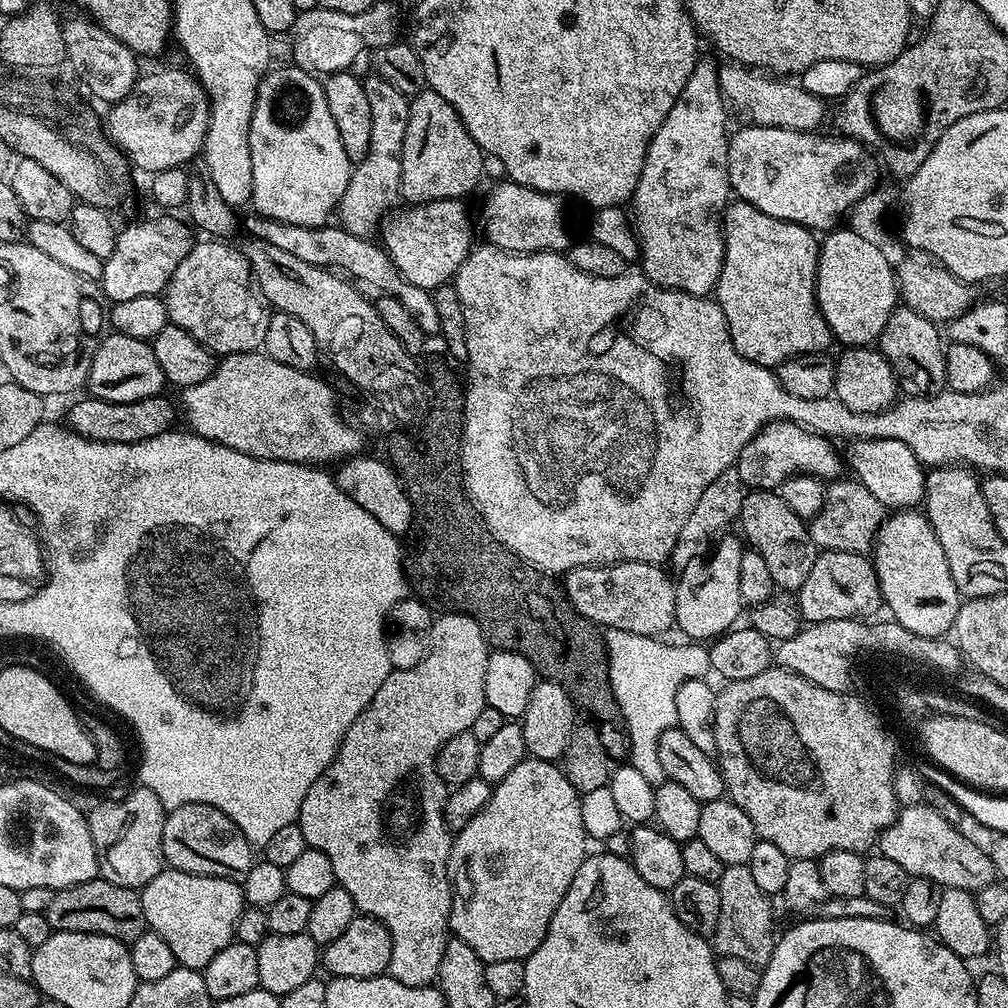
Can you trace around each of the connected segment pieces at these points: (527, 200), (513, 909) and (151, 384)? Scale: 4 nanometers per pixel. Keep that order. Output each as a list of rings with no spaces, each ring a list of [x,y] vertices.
[[[496,182],[491,186],[492,193],[484,204],[483,239],[487,243],[507,252],[563,253],[572,247],[574,236],[568,233],[561,197],[511,182]]]
[[[526,758],[518,762],[518,766],[514,766],[514,770],[510,770],[510,774],[506,774],[506,778],[502,778],[500,784],[493,787],[492,796],[482,811],[474,814],[474,818],[470,818],[470,822],[466,822],[466,826],[455,833],[448,859],[448,879],[452,882],[452,911],[448,913],[450,932],[455,939],[466,942],[466,946],[470,946],[470,950],[474,950],[474,954],[478,954],[478,958],[485,964],[507,960],[525,961],[530,954],[534,954],[534,950],[538,950],[542,938],[546,938],[546,930],[550,926],[550,918],[554,918],[554,910],[558,910],[558,902],[566,898],[566,890],[570,890],[574,874],[578,874],[582,862],[586,859],[586,851],[584,852],[586,833],[580,809],[581,799],[581,793],[577,792],[566,778],[564,769],[559,763]]]
[[[112,332],[105,335],[104,341],[94,354],[94,362],[90,366],[87,391],[95,399],[118,402],[138,402],[142,398],[159,396],[165,391],[166,381],[162,374],[162,366],[158,366],[158,358],[154,358],[154,350],[147,340],[126,338],[126,334]]]

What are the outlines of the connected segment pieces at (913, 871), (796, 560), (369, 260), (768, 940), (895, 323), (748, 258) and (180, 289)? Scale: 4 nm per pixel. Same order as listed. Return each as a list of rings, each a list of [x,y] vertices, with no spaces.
[[[925,802],[918,806],[900,808],[896,821],[884,831],[878,841],[879,855],[894,858],[908,872],[909,877],[921,876],[933,880],[941,889],[957,888],[978,893],[996,879],[991,855],[984,852],[968,836],[963,836],[942,813]]]
[[[749,491],[742,502],[739,526],[741,528],[739,531],[750,545],[751,551],[762,554],[762,558],[766,558],[766,567],[774,577],[777,589],[798,590],[802,582],[806,582],[806,574],[810,574],[814,566],[818,549],[812,540],[809,525],[801,520],[800,516],[794,514],[790,506],[786,506],[786,502],[782,502],[779,491]]]
[[[259,214],[251,215],[245,220],[243,217],[242,226],[243,229],[245,226],[253,239],[270,242],[270,246],[278,246],[278,250],[282,250],[285,254],[290,254],[302,262],[310,262],[310,266],[339,270],[361,285],[369,284],[370,287],[377,288],[380,292],[388,292],[384,294],[393,300],[402,302],[402,306],[409,311],[414,322],[420,325],[421,332],[425,334],[439,333],[438,309],[434,306],[432,292],[422,286],[414,286],[414,282],[406,279],[396,269],[394,262],[388,257],[388,253],[375,239],[355,236],[339,226],[307,228],[306,226],[294,226],[290,222],[278,222],[274,218],[266,218]]]
[[[747,864],[727,865],[715,886],[722,906],[718,910],[718,930],[710,938],[713,953],[717,957],[740,958],[763,969],[770,962],[778,939],[777,933],[772,933],[773,901],[754,882],[754,874],[750,874]]]
[[[898,306],[890,314],[878,341],[878,350],[896,371],[898,388],[905,397],[934,396],[947,385],[946,340],[933,320],[922,318],[913,308]]]
[[[739,198],[733,199],[724,209],[722,219],[724,261],[714,289],[714,299],[726,318],[726,326],[738,354],[763,368],[775,369],[787,360],[827,353],[828,343],[833,343],[834,337],[816,301],[816,267],[820,245],[813,229],[786,222],[782,218],[770,218],[770,214],[762,214]]]
[[[220,238],[193,243],[190,254],[178,262],[178,270],[174,270],[162,293],[168,322],[186,330],[186,334],[220,358],[263,349],[272,317],[256,287],[248,259],[239,247],[231,248],[228,244],[231,243]]]

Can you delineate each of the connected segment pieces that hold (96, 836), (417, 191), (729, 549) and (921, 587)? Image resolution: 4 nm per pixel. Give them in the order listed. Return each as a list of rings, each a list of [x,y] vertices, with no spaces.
[[[136,786],[129,796],[121,800],[108,800],[100,804],[91,813],[87,813],[86,819],[90,838],[94,842],[96,861],[100,864],[99,875],[105,880],[114,882],[114,886],[126,886],[127,888],[141,889],[155,878],[165,867],[164,855],[162,854],[162,826],[166,809],[164,803],[149,788]]]
[[[425,90],[411,97],[406,122],[406,138],[402,142],[402,178],[400,179],[400,195],[409,205],[429,204],[439,200],[458,200],[467,197],[467,192],[476,188],[476,183],[483,177],[483,158],[485,153],[474,142],[474,138],[466,130],[462,118],[442,98],[442,94]]]
[[[721,535],[715,541],[710,555],[703,562],[686,565],[679,573],[680,580],[678,576],[675,581],[675,627],[681,628],[688,635],[685,637],[689,641],[711,642],[717,636],[724,635],[739,621],[736,619],[739,618],[740,611],[745,607],[742,602],[742,594],[738,594],[738,577],[742,566],[742,554],[746,548],[739,535],[736,535],[737,537],[728,535]]]
[[[896,510],[885,519],[874,545],[874,563],[880,583],[880,595],[886,608],[892,611],[891,619],[895,623],[919,636],[940,638],[951,633],[962,597],[954,586],[954,578],[950,578],[950,566],[946,566],[942,542],[938,542],[938,534],[934,534],[923,511]]]

